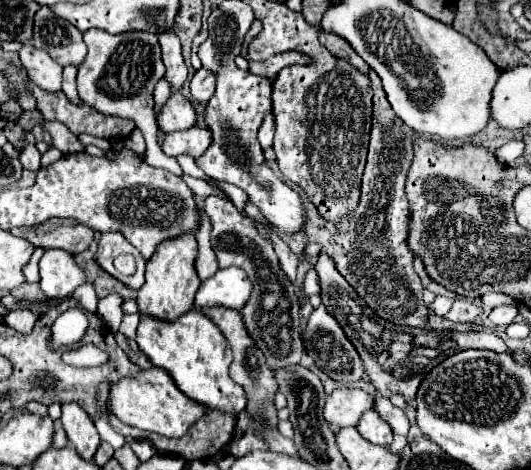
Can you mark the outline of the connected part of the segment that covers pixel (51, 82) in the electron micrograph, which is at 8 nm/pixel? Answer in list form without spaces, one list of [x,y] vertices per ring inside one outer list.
[[[26,44],[20,48],[20,60],[28,70],[28,78],[34,80],[44,90],[56,92],[62,88],[62,66],[52,60],[52,56],[46,56],[48,52],[42,52],[40,48],[34,48],[32,44]]]

